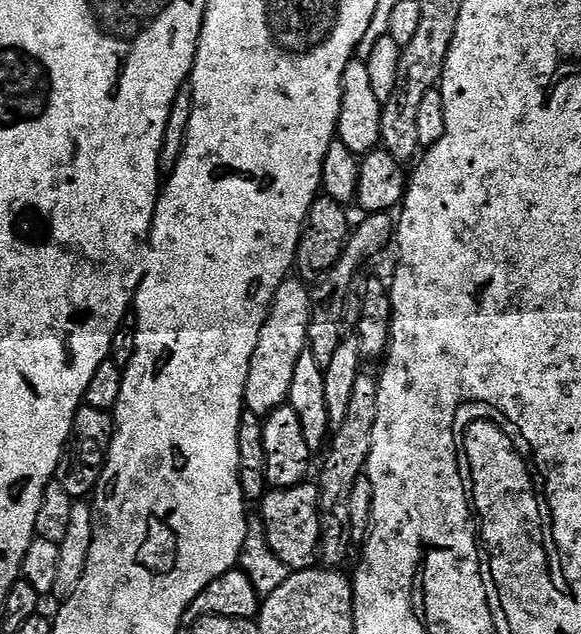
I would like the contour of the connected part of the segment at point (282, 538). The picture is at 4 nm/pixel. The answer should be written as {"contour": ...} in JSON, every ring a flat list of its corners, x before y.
{"contour":[[315,483,296,484,293,488,272,488,259,501,259,519,264,521,270,550,290,570,313,567,320,550,320,490]]}

